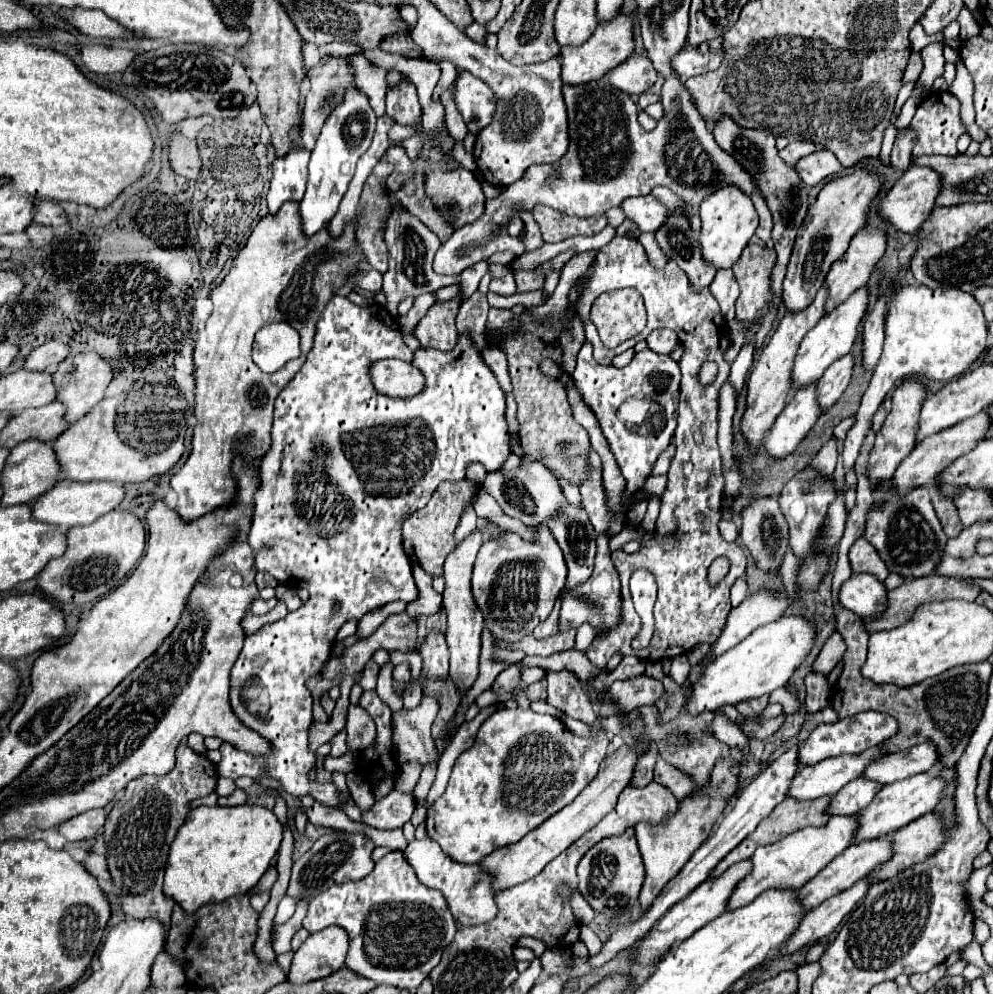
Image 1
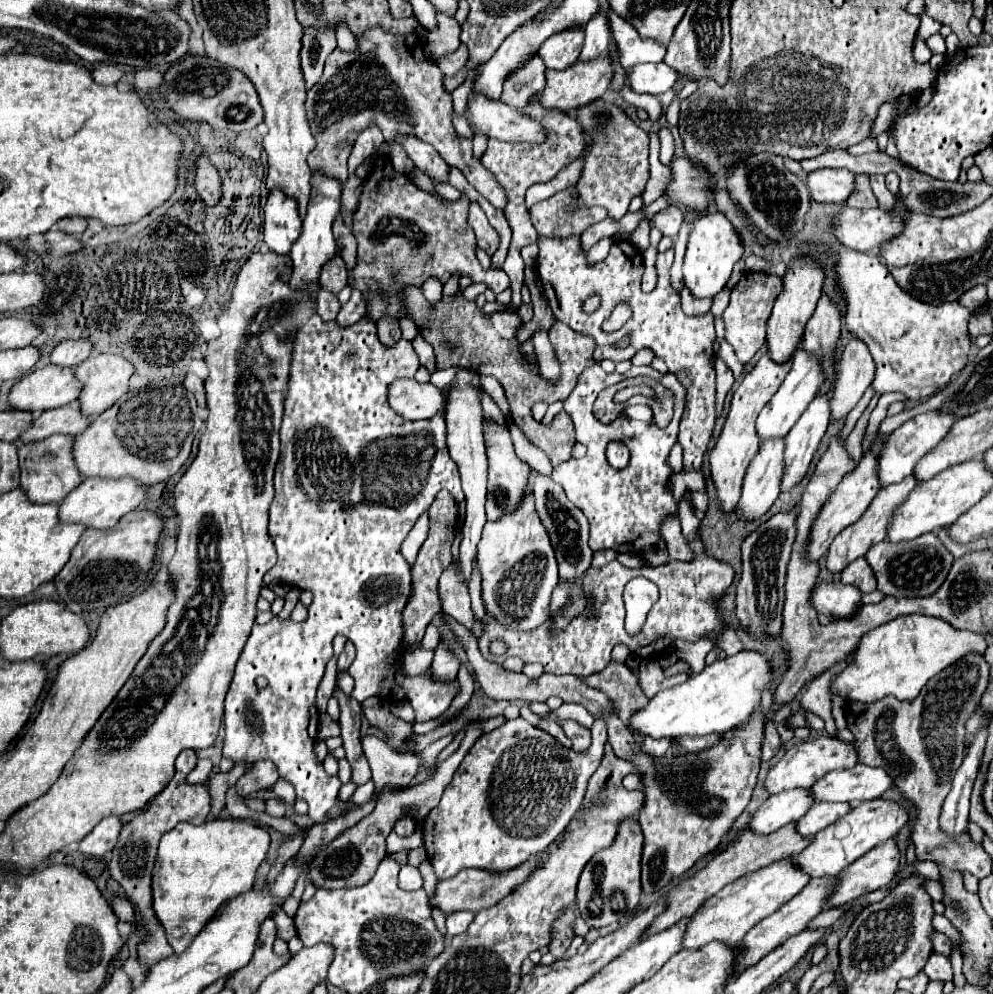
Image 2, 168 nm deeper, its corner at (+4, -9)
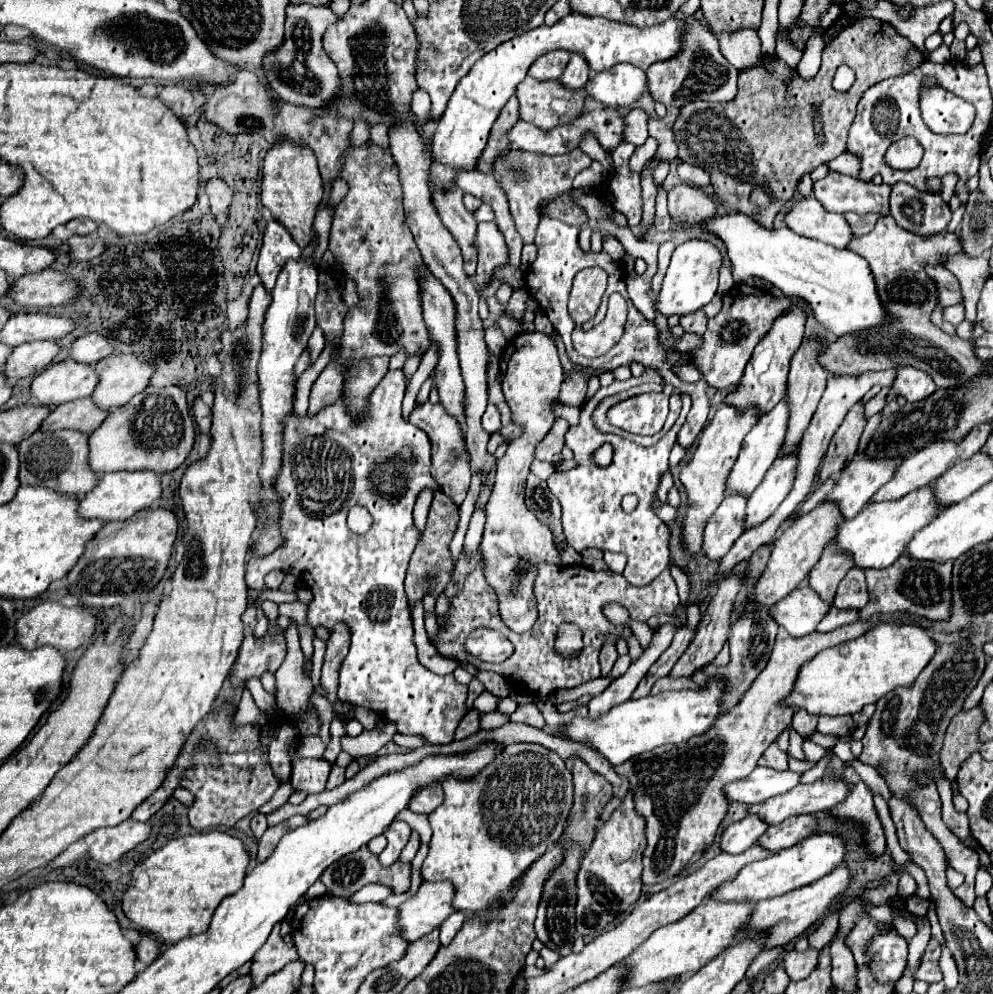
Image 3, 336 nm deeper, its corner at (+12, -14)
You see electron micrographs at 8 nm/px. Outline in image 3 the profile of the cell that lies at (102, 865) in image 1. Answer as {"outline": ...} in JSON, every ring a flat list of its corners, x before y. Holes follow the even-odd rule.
{"outline":[[147,936,147,938,141,938,141,944,137,946,137,958,141,964,149,966,151,960,155,960,159,956,159,948,161,948,163,942]]}

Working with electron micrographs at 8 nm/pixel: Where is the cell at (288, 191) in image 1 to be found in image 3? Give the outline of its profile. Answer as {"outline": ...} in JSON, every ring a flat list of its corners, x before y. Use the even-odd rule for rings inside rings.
{"outline":[[271,220,265,228,259,262,257,262,257,274,267,292,273,290,275,278,283,270,287,260,291,260,291,258,297,260,299,254,301,254,301,248,293,242,289,232,281,224]]}

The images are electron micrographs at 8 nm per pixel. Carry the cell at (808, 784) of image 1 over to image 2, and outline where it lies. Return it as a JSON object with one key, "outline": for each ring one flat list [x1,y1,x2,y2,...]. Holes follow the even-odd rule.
{"outline":[[797,787,769,795,769,799,759,805,749,821,749,829,755,833,773,833,775,829,801,819,815,803,811,787]]}

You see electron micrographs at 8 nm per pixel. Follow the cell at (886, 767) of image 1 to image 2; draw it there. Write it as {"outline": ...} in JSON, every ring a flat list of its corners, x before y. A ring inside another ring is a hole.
{"outline":[[857,763,849,771,831,771,813,785,817,801,869,801,893,787,893,777,881,767]]}

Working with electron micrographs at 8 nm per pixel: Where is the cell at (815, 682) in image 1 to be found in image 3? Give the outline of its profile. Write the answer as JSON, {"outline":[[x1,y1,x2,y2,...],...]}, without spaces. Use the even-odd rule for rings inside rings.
{"outline":[[849,715,839,716,839,718,829,718,829,716,821,716,819,724,817,724,817,732,821,734,833,734,837,738,841,736,849,736,855,730,855,722]]}

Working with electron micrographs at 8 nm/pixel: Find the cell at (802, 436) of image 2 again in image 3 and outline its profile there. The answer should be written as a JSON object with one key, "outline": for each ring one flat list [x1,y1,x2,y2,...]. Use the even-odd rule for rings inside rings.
{"outline":[[797,454,785,456,785,460,773,462,769,472,765,474,765,480,755,488,755,492,747,500,745,530,759,526,777,510,777,506,793,486,795,464,797,464]]}

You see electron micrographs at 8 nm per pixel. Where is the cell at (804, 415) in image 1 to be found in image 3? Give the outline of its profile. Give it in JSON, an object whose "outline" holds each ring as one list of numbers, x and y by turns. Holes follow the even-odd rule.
{"outline":[[727,496,721,506,707,520,703,532,703,556,709,560,721,560,733,542,743,534,745,520,745,504,743,496]]}

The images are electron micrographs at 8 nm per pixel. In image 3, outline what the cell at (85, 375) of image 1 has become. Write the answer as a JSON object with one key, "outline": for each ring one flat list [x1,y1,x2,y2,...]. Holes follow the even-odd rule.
{"outline":[[113,354,101,360,95,370,99,372,99,386,93,392,93,400,105,410,127,404,149,386,153,374,153,366,135,354]]}

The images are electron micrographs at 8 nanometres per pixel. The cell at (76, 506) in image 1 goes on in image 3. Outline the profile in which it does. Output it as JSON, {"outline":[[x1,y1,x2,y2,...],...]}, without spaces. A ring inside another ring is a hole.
{"outline":[[151,470,111,472,109,476,103,476,99,484,79,502,79,512,85,518,101,518,105,522,127,520,129,516,133,516,133,512,153,506,159,498,161,498,161,476,159,474]]}

